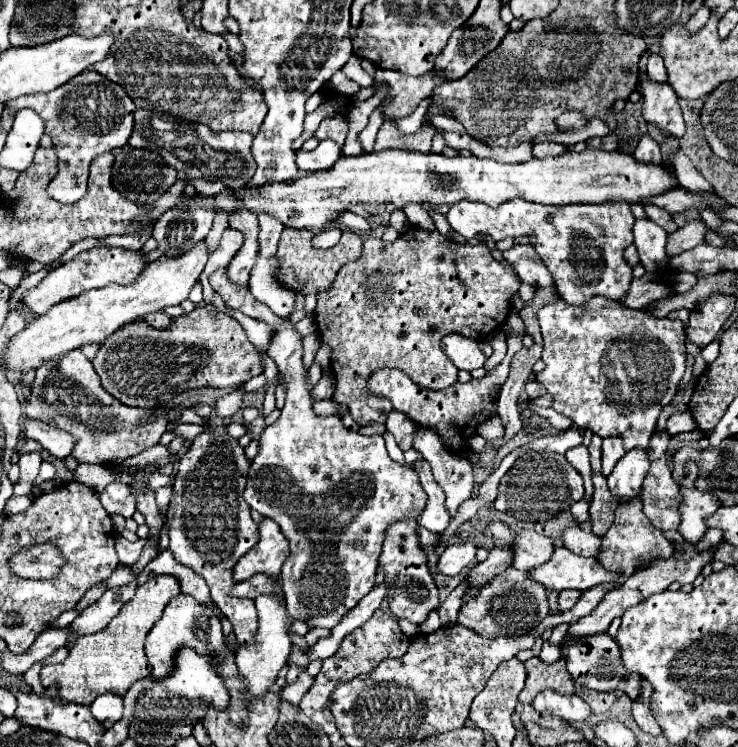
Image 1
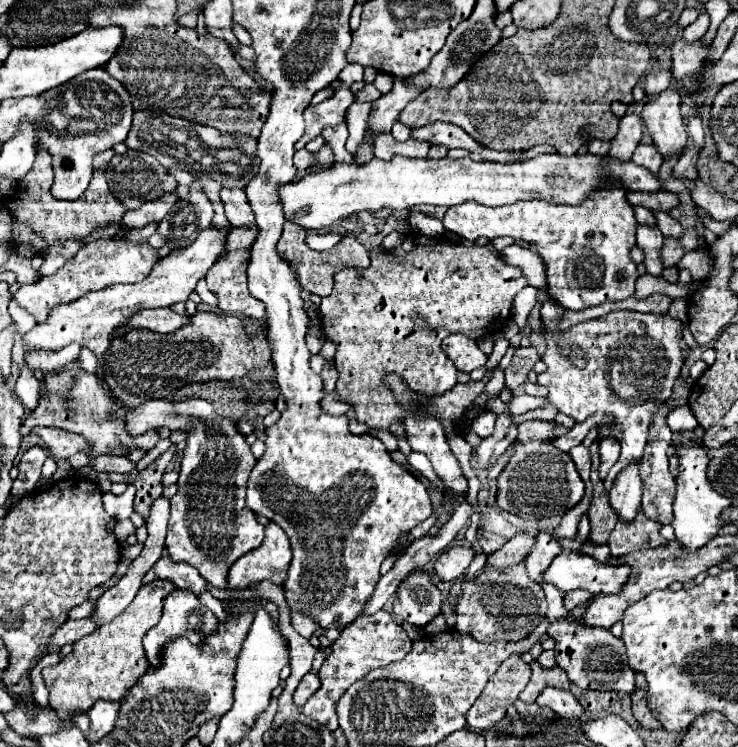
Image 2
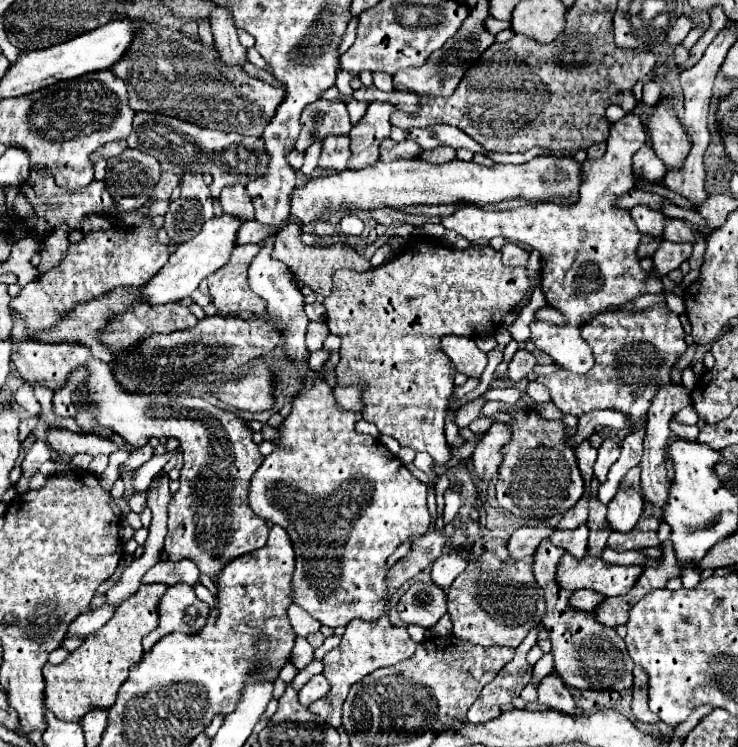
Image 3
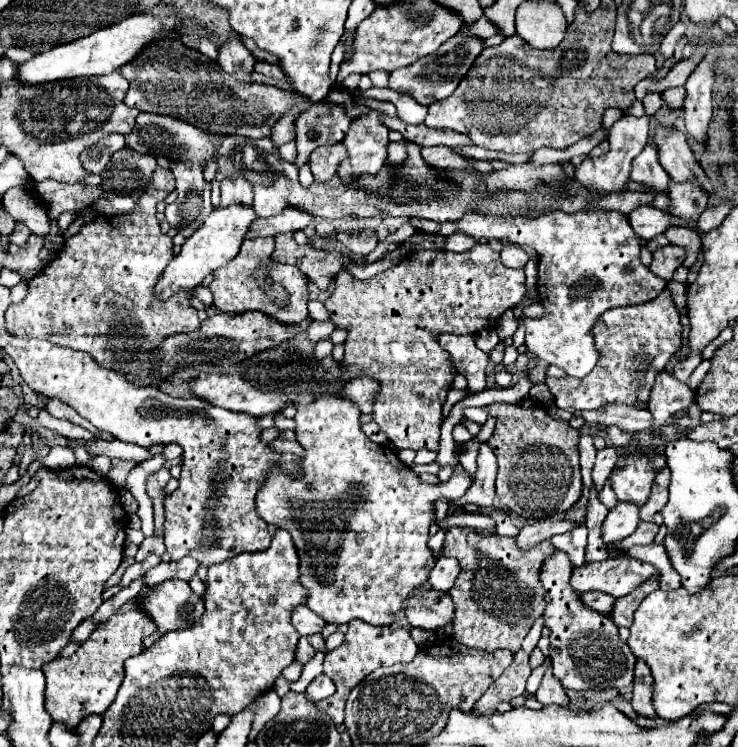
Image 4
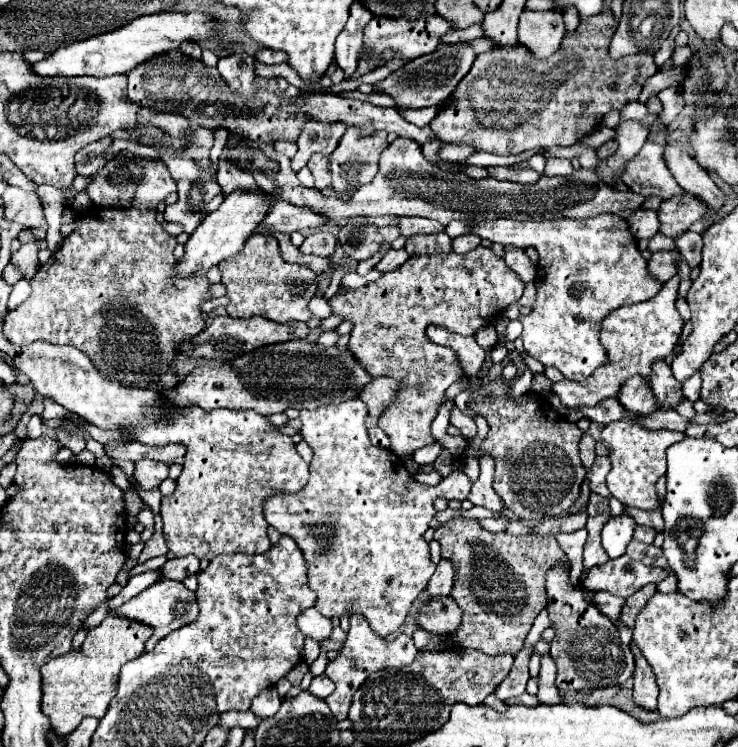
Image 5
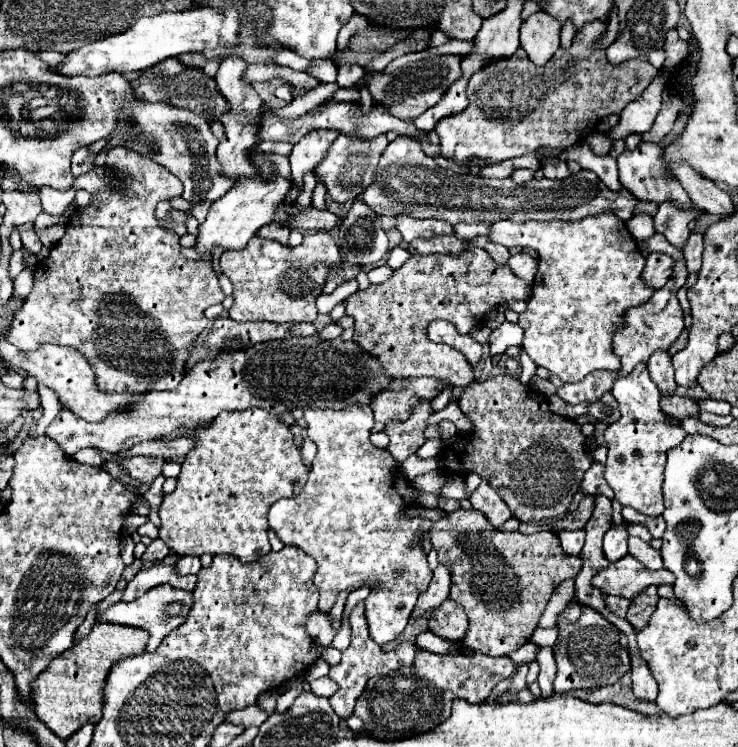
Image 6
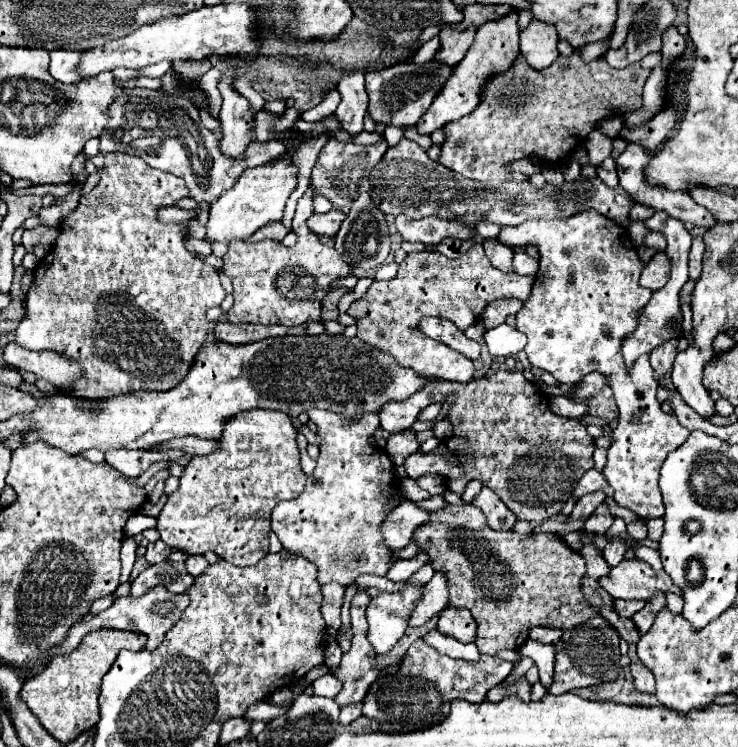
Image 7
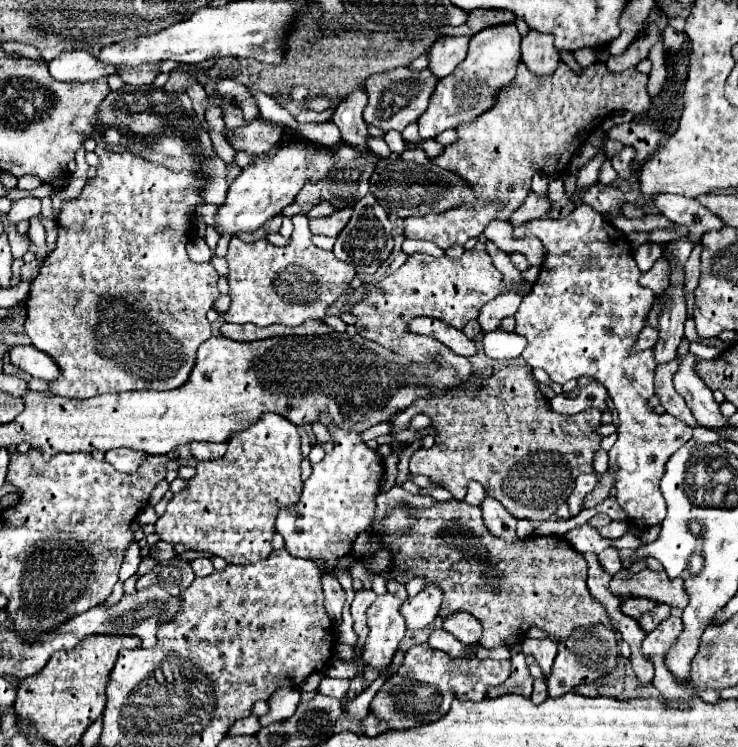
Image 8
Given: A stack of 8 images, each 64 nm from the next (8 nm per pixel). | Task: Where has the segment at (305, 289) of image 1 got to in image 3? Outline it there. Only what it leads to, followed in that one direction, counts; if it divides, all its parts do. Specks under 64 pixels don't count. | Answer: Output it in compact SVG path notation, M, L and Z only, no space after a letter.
M286 224L278 232L272 256L276 256L276 260L284 262L294 272L294 276L298 278L298 282L302 286L308 286L310 290L314 290L320 296L328 296L332 292L332 274L336 270L350 268L356 272L366 272L370 268L370 260L362 254L360 248L352 248L348 244L332 244L328 248L310 248L310 246L302 244L300 236L302 236L302 228L298 224Z

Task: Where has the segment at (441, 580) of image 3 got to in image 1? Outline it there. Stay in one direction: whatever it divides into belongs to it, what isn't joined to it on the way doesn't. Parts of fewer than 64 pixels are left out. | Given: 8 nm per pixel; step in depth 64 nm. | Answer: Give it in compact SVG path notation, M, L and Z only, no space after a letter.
M458 542L458 544L448 544L440 552L440 572L446 576L456 576L460 574L470 562L474 562L476 556L476 544L474 542Z

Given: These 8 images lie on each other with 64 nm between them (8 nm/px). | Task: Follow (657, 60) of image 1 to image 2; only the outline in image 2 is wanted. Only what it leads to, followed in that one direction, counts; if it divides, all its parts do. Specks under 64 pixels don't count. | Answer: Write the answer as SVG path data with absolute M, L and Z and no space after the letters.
M652 59L652 71L646 76L645 81L645 97L648 100L656 98L662 90L669 87L671 82L671 73L661 69L660 62Z

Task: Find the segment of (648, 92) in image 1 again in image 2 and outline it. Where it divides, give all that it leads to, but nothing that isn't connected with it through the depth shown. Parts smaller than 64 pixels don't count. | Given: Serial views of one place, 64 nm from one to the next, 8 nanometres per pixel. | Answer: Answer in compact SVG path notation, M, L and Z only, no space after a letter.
M672 88L662 90L642 108L642 120L662 156L672 156L686 144L686 124L680 114L680 94Z

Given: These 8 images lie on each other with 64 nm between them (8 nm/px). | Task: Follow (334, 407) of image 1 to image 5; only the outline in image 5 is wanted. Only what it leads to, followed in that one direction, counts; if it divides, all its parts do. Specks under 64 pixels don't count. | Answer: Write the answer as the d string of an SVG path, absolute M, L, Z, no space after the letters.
M374 378L372 382L368 382L368 384L358 392L358 398L366 404L370 416L378 418L380 412L392 402L394 392L398 390L396 384L398 384L398 382L396 382L396 380L390 380L390 378Z

